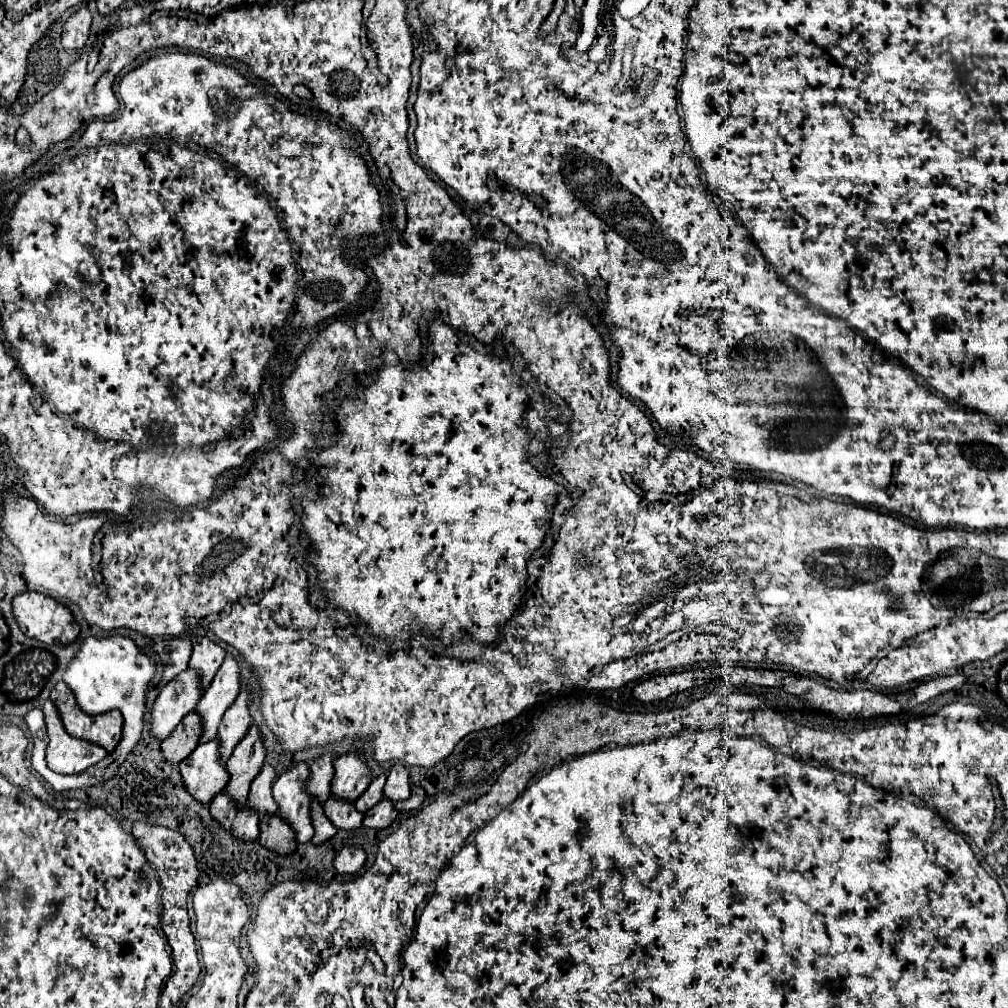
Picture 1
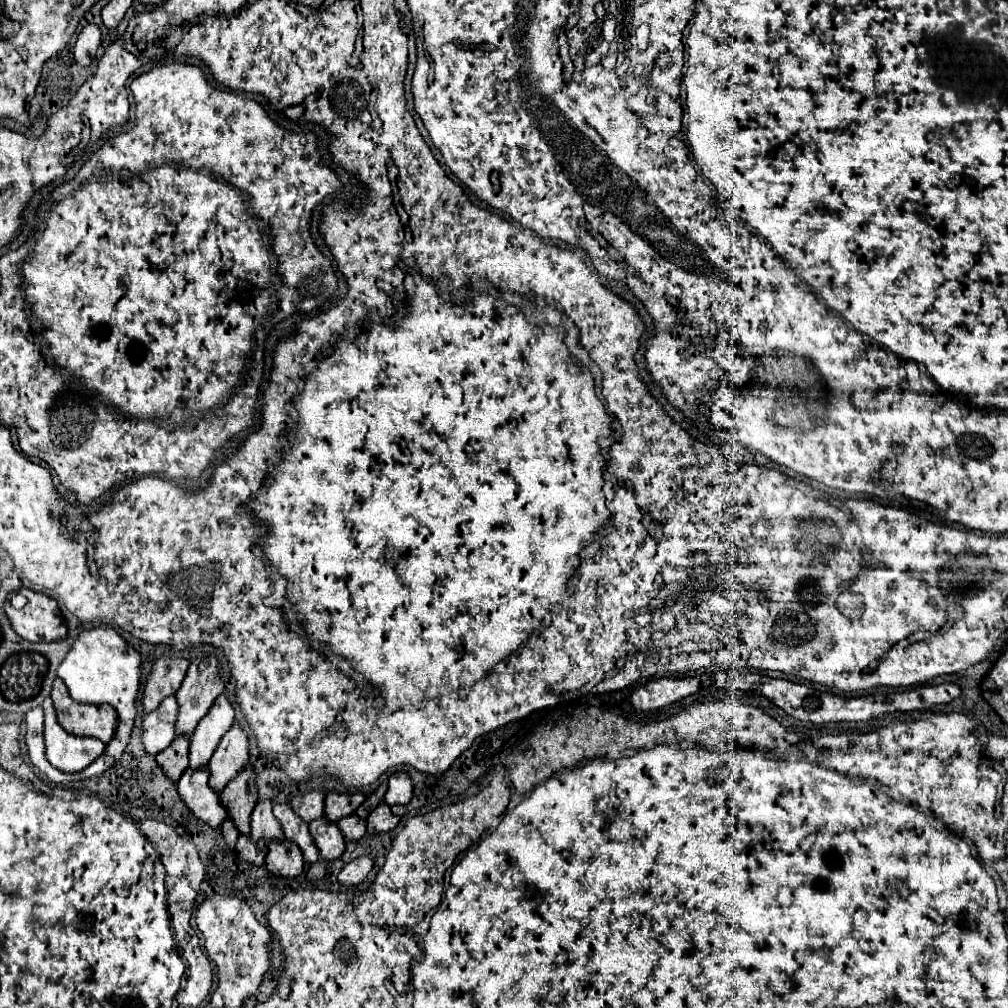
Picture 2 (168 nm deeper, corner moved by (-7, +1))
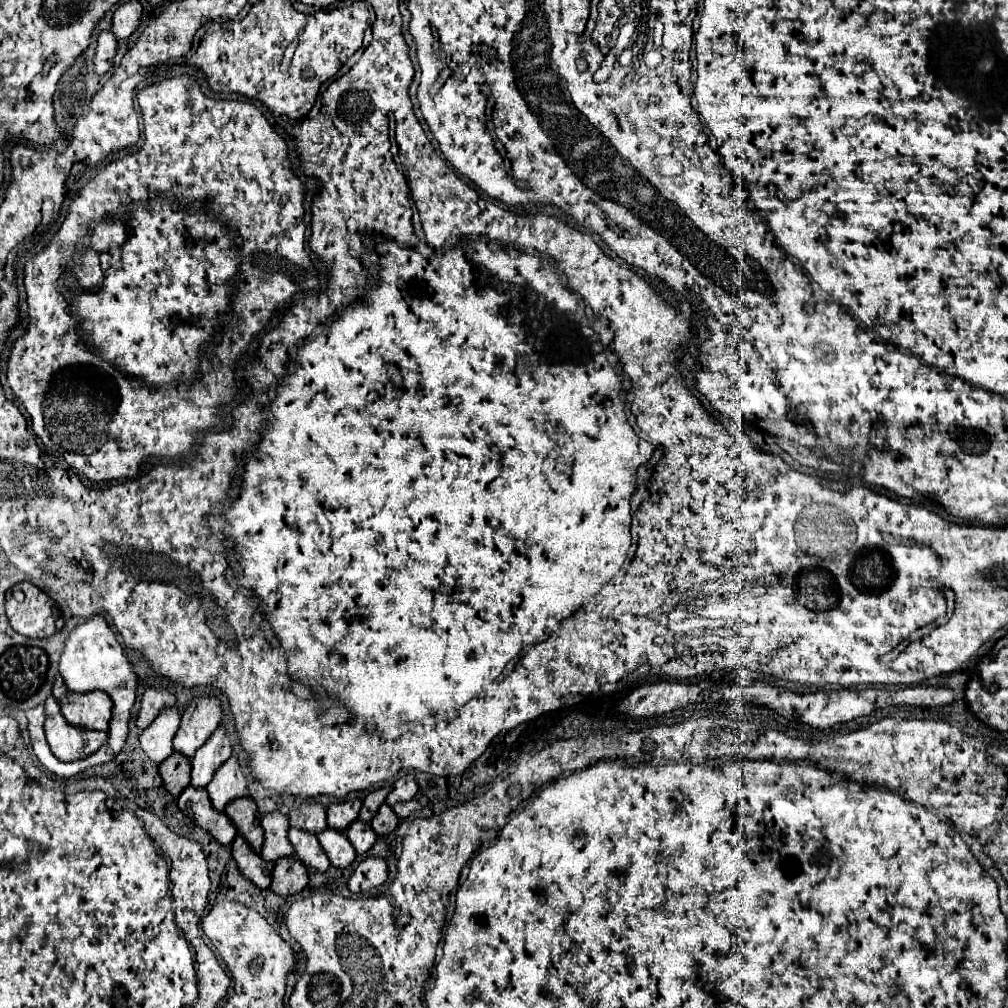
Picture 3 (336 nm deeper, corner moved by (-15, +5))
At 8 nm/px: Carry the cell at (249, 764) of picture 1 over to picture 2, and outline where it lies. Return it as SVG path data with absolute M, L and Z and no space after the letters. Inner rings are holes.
M246 766L222 790L222 804L226 806L228 816L234 820L236 828L242 834L250 834L250 814L256 806L256 800L258 800L256 772L252 766Z

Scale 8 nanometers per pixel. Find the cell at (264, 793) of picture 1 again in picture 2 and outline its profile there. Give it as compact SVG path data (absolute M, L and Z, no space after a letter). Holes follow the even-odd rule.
M258 800L256 808L252 812L252 838L256 838L256 840L264 838L266 842L284 840L284 832L280 830L280 822L276 822L276 816L272 814L272 802L270 800Z

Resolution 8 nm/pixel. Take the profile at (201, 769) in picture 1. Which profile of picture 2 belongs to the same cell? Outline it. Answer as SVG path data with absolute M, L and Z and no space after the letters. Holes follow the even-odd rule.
M188 768L178 780L178 792L196 818L204 820L212 828L218 828L228 818L228 812L220 802L220 794L208 784L208 780L210 772L206 768Z

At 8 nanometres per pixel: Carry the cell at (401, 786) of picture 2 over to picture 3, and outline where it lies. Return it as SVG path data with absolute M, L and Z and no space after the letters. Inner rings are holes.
M408 774L408 776L404 776L404 778L396 780L394 790L392 790L392 792L388 794L388 798L386 798L386 804L394 806L394 804L396 804L396 802L400 802L400 800L412 800L416 792L418 792L416 780Z

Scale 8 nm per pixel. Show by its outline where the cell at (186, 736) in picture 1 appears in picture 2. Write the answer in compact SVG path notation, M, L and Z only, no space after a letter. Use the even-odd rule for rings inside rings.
M176 736L174 742L156 756L156 762L160 764L164 774L174 782L178 782L180 774L188 768L188 746L190 746L190 736L188 738Z

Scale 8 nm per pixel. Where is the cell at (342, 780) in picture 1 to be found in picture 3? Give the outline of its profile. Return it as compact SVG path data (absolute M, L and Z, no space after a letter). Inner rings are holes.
M358 798L346 800L346 802L338 802L338 804L330 804L328 810L326 810L328 828L344 832L358 818L360 808L362 808L362 802Z

